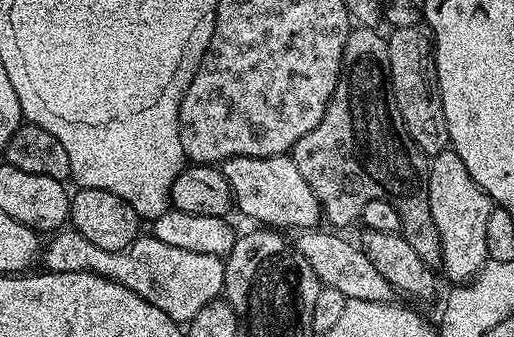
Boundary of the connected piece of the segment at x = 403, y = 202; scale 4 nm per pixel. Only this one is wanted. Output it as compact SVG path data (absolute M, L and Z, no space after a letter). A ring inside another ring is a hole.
M360 26L350 31L343 46L341 73L327 110L319 126L295 142L291 155L295 166L299 166L299 174L307 178L307 186L315 190L326 221L349 224L358 219L356 207L341 212L345 200L360 206L367 200L383 198L399 210L400 235L415 246L415 254L425 264L437 266L441 262L441 239L429 209L430 161L407 134L407 126L403 126L403 114L399 114L389 81L389 41L381 34L378 29ZM345 183L353 187L346 196L341 189Z

